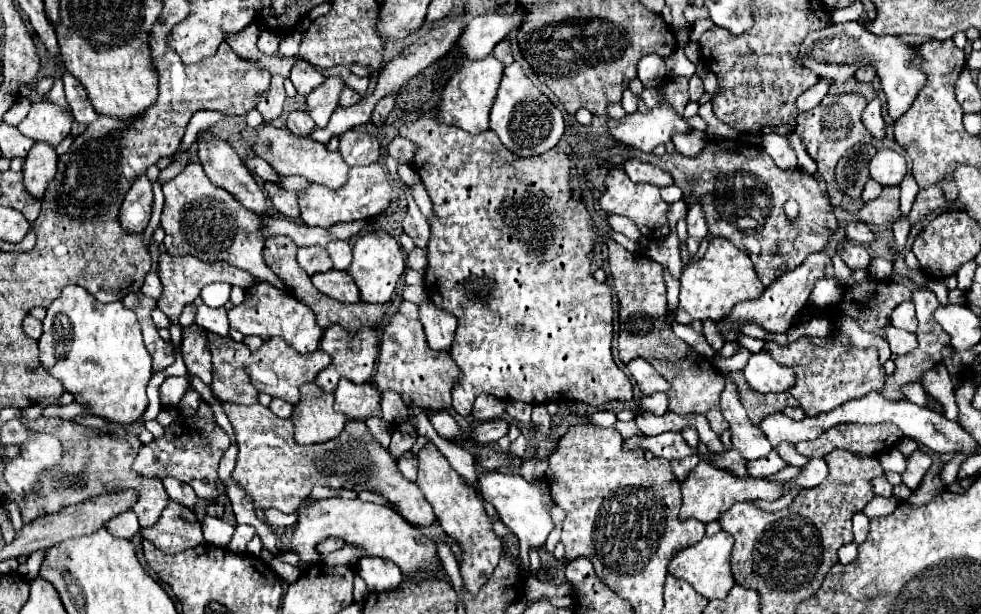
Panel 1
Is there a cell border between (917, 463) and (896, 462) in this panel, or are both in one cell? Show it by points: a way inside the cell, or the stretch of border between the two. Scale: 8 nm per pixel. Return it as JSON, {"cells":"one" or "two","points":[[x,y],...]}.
{"cells":"two","points":[[902,475],[903,471],[905,471],[907,466],[906,458]]}

